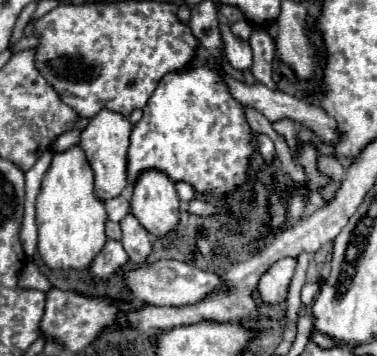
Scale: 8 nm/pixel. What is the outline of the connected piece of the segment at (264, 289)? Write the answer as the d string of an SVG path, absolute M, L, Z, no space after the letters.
M284 258L278 260L258 282L258 292L266 304L278 304L286 300L288 284L294 276L296 258Z

